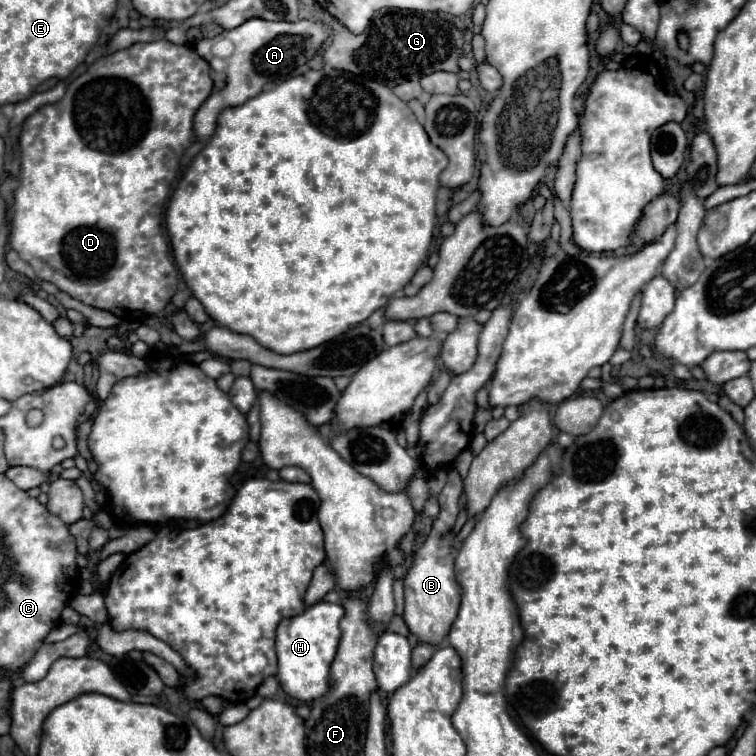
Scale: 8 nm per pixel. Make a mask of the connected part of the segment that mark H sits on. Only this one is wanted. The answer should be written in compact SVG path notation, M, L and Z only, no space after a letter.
M316 603L302 615L282 619L276 631L276 655L278 655L278 681L282 689L298 701L316 701L330 689L330 663L338 649L338 623L342 619L342 607L336 603Z

